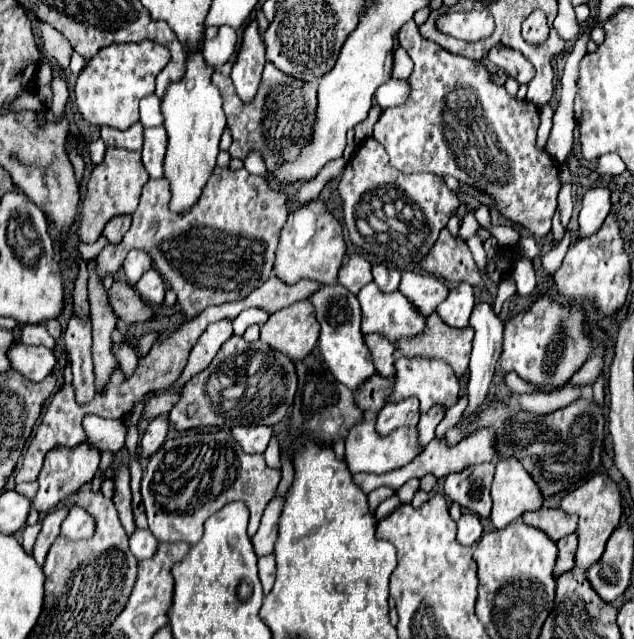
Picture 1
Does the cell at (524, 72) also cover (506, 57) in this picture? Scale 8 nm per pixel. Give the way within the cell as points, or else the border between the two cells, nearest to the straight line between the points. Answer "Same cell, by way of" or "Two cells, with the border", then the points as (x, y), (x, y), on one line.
Same cell, by way of (525, 71)

